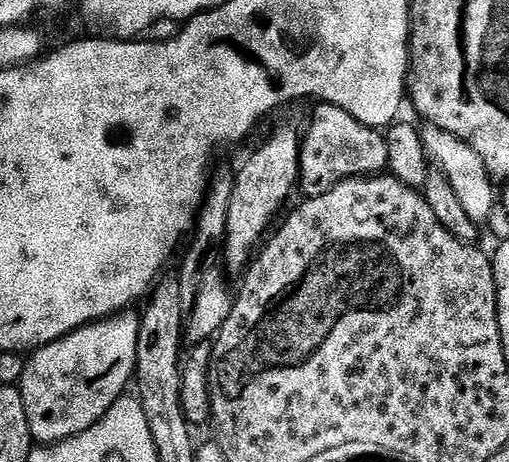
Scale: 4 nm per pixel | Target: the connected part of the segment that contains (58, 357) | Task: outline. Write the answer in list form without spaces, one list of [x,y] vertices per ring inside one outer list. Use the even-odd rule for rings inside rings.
[[[120,313],[109,319],[99,319],[69,332],[65,337],[38,348],[24,362],[23,377],[17,386],[23,392],[25,413],[29,417],[31,438],[39,445],[54,445],[80,435],[94,425],[124,394],[127,382],[132,382],[137,361],[137,339],[140,316]]]

